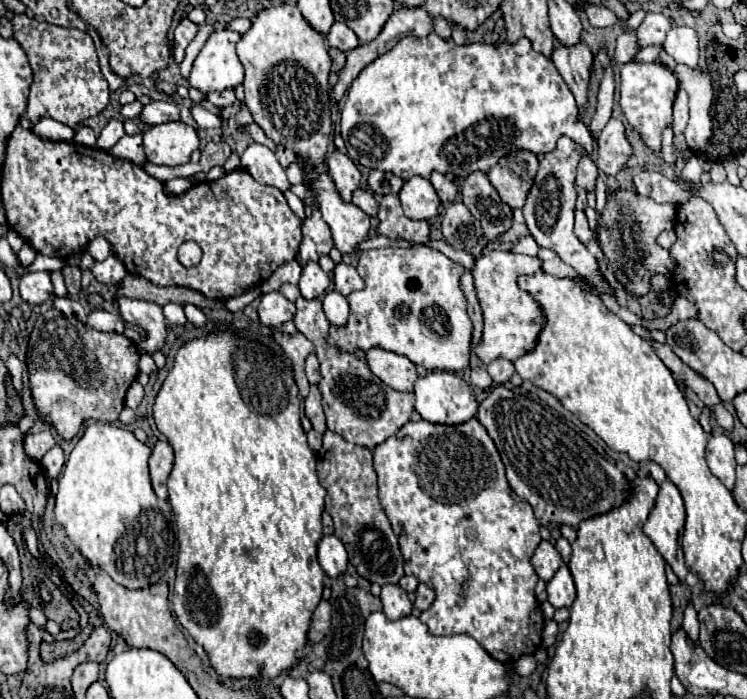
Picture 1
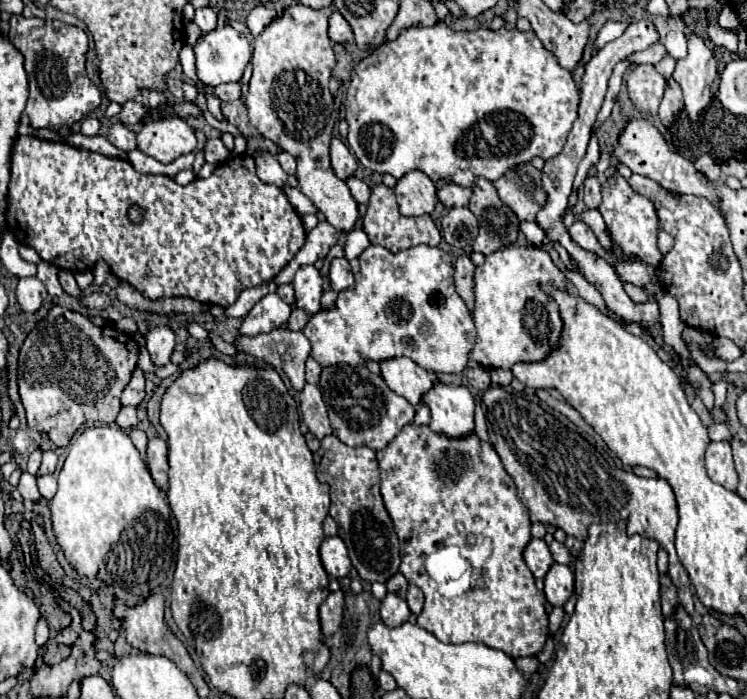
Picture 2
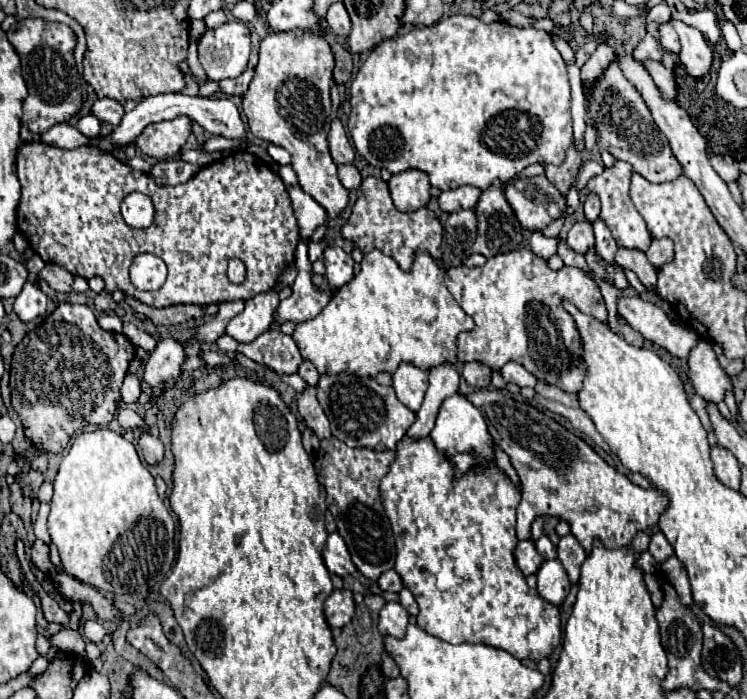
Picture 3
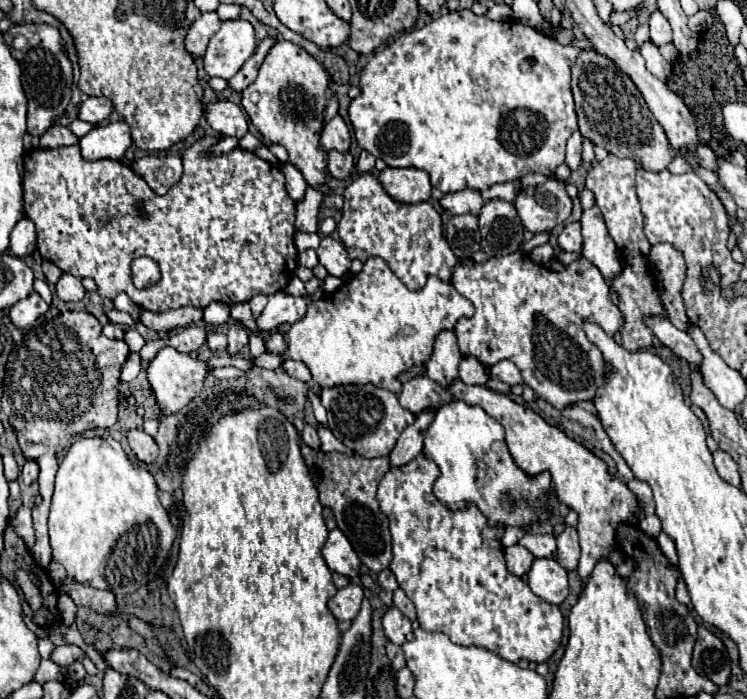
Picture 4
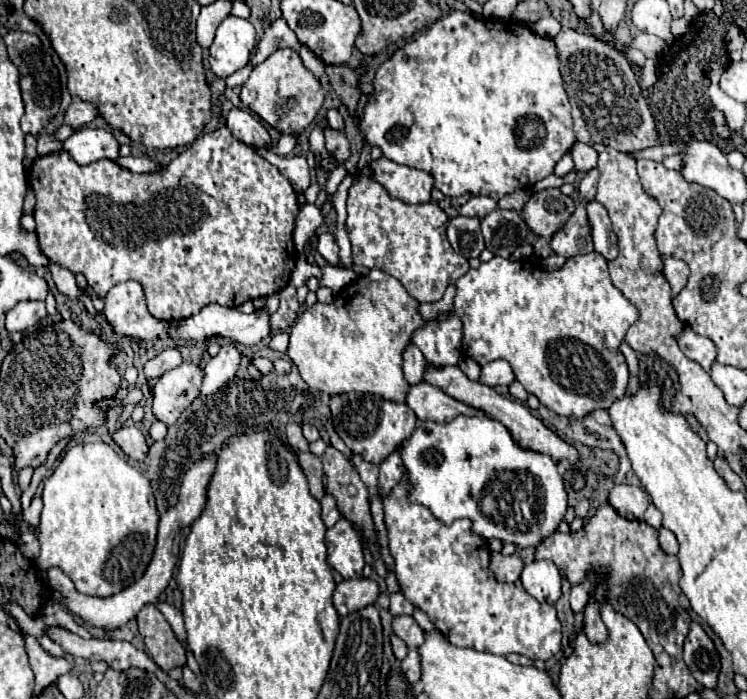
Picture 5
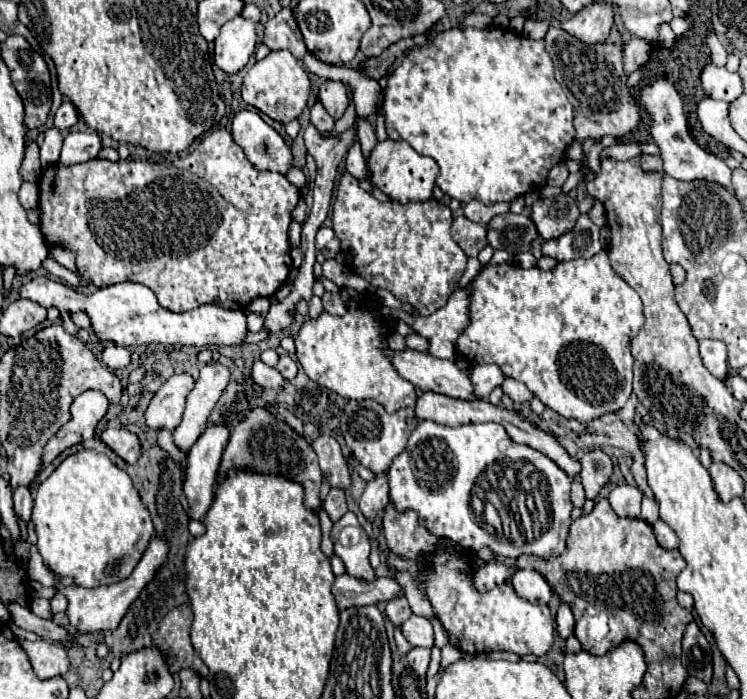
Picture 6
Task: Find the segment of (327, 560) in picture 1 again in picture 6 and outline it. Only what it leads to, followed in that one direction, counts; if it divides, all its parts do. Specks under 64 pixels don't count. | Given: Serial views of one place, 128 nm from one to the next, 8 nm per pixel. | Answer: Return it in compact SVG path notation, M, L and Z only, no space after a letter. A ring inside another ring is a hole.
M346 512L338 522L334 522L332 542L334 542L334 552L342 558L346 572L350 576L366 582L376 580L376 574L368 562L370 556L368 534L356 520L354 512Z

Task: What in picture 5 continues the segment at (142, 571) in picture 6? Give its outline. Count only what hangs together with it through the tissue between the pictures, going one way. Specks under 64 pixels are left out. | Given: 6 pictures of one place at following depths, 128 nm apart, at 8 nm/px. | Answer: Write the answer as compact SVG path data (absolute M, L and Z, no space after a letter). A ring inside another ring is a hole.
M204 454L204 456L202 456L196 464L192 464L192 468L184 474L182 486L180 486L180 500L178 500L178 504L160 516L160 522L158 522L158 540L156 540L154 556L152 556L152 560L150 560L150 564L148 564L144 576L142 576L140 580L136 580L136 584L130 584L128 588L124 588L124 592L118 592L116 596L108 596L108 598L86 596L86 594L76 592L72 580L70 580L60 568L50 568L50 570L48 570L50 586L64 596L66 608L68 608L74 616L82 618L86 624L96 626L96 628L104 628L104 630L120 628L120 626L124 626L128 620L136 618L136 614L140 612L140 608L142 608L144 604L156 605L165 616L178 640L184 644L184 648L186 648L186 665L196 676L200 675L200 667L188 647L182 613L179 609L176 609L168 603L158 600L158 596L162 594L162 590L168 586L168 582L170 582L170 578L172 578L174 564L176 564L178 552L180 552L180 530L186 528L186 526L190 526L190 524L202 514L202 510L204 510L204 506L206 506L206 488L208 488L208 484L210 484L210 478L212 478L212 474L214 474L214 468L216 468L216 454Z

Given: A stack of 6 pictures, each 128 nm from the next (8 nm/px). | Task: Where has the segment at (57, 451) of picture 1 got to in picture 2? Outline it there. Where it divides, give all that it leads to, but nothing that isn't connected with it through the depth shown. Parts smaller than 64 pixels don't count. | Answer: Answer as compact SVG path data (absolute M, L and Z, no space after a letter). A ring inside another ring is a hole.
M44 452L42 456L42 464L38 468L38 476L44 476L44 474L52 474L56 470L56 462L58 462L58 456L54 452Z

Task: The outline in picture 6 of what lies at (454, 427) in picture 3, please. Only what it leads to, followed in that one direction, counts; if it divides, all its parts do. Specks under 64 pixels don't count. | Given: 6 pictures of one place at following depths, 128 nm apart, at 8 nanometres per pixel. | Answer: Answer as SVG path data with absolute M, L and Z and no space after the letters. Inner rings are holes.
M422 420L410 434L408 438L408 446L406 450L396 456L396 460L392 462L388 474L388 486L390 486L390 502L394 504L394 508L398 512L408 512L414 510L418 514L418 524L428 528L428 532L432 532L434 536L440 538L448 538L452 540L456 546L468 550L468 552L478 552L480 548L490 548L490 552L496 558L518 558L520 554L532 554L532 556L540 556L540 560L550 560L552 556L560 556L566 552L566 540L568 540L568 530L572 524L572 502L570 502L570 478L566 476L566 472L562 468L558 468L548 456L540 454L538 450L524 446L524 444L516 444L510 440L510 436L506 434L506 430L500 424L488 422L488 424L464 424L458 428L452 426L444 426L444 424L436 424L430 420Z

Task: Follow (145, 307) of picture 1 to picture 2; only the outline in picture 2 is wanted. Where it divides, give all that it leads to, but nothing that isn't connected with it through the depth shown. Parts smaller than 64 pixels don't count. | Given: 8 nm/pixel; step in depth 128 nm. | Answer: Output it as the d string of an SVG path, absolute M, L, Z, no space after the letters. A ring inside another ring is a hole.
M158 326L146 334L146 348L156 366L166 366L174 352L174 332L168 326Z

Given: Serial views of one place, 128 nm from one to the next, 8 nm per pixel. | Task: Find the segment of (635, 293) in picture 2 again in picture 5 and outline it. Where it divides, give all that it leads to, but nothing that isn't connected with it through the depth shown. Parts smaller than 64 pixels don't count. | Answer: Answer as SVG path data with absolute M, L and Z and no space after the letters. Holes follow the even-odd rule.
M590 200L586 204L586 212L590 216L594 251L600 252L606 260L616 258L618 256L617 238L612 230L612 223L607 210L600 202Z

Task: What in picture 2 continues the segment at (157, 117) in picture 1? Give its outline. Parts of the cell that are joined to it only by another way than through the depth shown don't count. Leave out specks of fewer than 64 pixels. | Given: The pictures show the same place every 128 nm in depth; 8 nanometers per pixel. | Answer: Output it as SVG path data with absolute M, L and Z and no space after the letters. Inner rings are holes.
M130 100L130 102L124 102L124 104L120 106L120 112L118 112L116 118L118 118L122 124L132 126L132 124L140 122L140 120L146 116L146 110L148 110L148 108L150 108L150 106L144 106L144 104L138 104L138 102Z

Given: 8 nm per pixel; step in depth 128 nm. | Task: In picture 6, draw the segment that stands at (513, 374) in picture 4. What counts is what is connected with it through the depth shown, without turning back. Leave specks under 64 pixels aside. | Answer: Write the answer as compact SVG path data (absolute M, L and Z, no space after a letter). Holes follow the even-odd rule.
M480 364L470 370L472 388L478 398L488 398L488 394L504 382L504 374L496 364Z

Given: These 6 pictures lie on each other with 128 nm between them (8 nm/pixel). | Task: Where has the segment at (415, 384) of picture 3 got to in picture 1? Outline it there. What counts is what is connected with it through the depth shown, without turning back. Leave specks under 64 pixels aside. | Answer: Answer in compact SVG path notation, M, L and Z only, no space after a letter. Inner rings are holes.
M372 348L366 352L368 366L370 370L390 388L398 392L412 392L414 382L418 378L416 364L412 364L406 356L382 350L382 348Z

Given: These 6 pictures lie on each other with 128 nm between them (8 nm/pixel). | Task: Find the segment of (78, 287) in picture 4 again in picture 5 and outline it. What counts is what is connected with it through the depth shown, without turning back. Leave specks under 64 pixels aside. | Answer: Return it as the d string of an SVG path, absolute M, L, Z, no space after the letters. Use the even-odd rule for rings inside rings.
M50 262L50 264L48 264L48 270L52 272L52 278L54 278L54 282L56 282L56 288L58 288L62 294L66 294L66 296L70 296L70 298L80 298L80 300L84 302L86 296L80 294L80 288L78 288L78 284L76 284L76 280L74 280L74 274L72 274L68 268Z

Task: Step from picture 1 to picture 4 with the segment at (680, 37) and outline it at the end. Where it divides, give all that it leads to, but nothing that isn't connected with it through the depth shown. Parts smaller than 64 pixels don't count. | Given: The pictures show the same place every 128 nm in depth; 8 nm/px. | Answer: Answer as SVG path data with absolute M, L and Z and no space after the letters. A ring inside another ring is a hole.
M654 10L654 12L650 14L648 26L650 26L650 40L652 40L656 46L662 46L662 44L672 42L672 28L670 28L668 20L662 16L660 10Z

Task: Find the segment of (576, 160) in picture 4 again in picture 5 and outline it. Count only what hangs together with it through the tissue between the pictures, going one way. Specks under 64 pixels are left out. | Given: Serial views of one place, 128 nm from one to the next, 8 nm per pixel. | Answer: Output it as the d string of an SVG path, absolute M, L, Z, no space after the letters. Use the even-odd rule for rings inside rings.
M564 154L562 160L556 164L554 168L554 174L556 176L566 176L570 170L574 170L574 162L572 162L572 156L570 154Z

